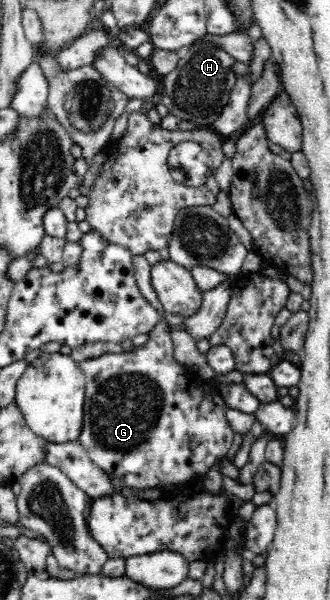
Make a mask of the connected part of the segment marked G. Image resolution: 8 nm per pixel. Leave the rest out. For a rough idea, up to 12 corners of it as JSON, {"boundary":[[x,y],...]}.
{"boundary":[[167,321],[78,363],[79,443],[141,491],[202,488],[236,448]]}

